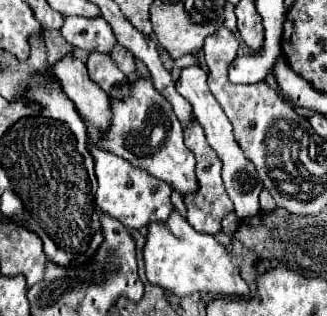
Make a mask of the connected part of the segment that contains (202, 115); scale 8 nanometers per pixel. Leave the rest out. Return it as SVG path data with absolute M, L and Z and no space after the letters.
M184 67L184 69L180 69L180 79L178 79L176 87L178 87L178 93L192 103L192 107L194 107L194 117L196 117L196 121L202 125L208 145L216 151L218 159L222 161L224 187L226 187L226 193L228 193L230 201L234 203L236 215L238 215L240 219L246 219L246 217L252 217L252 215L256 215L256 213L260 211L260 201L258 201L258 197L260 197L260 191L264 189L264 183L262 183L262 179L258 177L256 167L250 163L250 159L246 159L244 151L238 147L238 141L234 139L234 133L232 133L232 123L230 123L230 119L226 119L222 107L218 105L218 101L216 101L214 95L210 93L206 79L208 79L208 77L206 77L206 73L204 73L200 67Z

